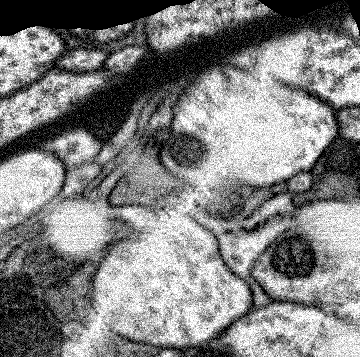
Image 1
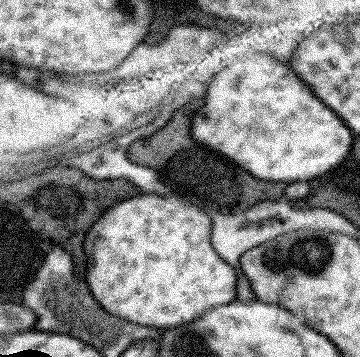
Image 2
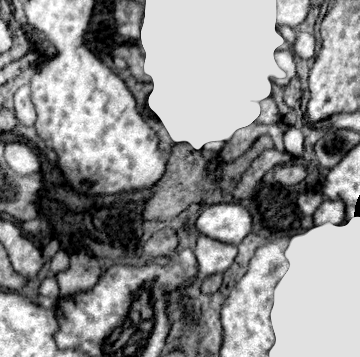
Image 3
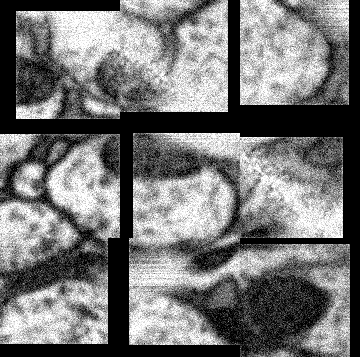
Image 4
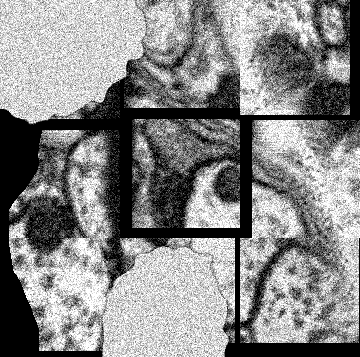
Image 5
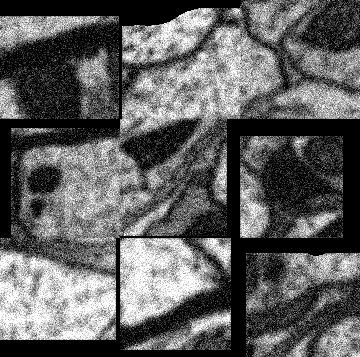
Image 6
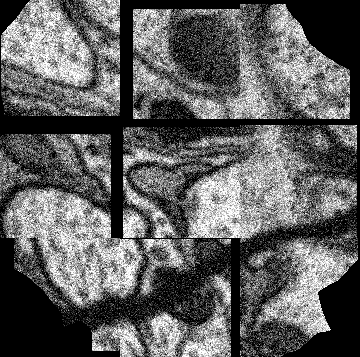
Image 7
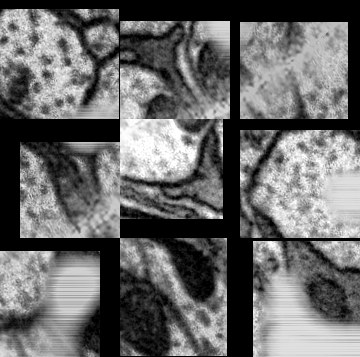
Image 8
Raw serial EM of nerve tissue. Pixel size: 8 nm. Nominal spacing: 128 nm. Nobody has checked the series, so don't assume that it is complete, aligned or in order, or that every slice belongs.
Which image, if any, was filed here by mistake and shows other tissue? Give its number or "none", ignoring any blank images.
3

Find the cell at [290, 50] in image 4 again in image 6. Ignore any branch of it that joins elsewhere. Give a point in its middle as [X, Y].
[81, 186]

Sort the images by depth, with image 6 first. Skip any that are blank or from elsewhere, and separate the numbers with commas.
6, 2, 1, 5, 7, 4, 8

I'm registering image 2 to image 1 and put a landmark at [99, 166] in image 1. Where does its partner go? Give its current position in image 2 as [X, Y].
[114, 119]

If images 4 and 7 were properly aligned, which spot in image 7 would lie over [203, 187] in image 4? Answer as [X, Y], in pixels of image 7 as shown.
[198, 212]

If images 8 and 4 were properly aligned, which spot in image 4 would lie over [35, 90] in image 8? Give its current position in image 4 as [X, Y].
[33, 238]

